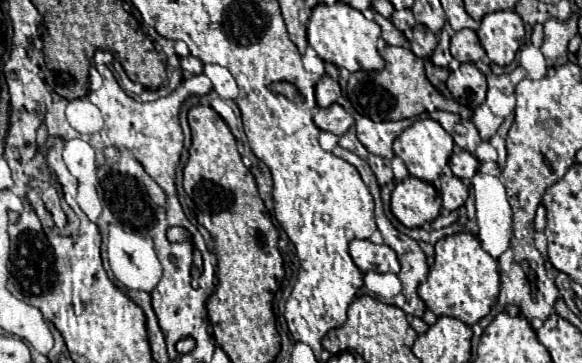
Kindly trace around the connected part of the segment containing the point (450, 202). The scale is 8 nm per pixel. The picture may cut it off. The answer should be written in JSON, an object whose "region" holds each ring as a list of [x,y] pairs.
{"region":[[[440,177],[440,195],[442,195],[442,207],[446,211],[456,211],[464,205],[468,199],[468,187],[458,177]]]}

